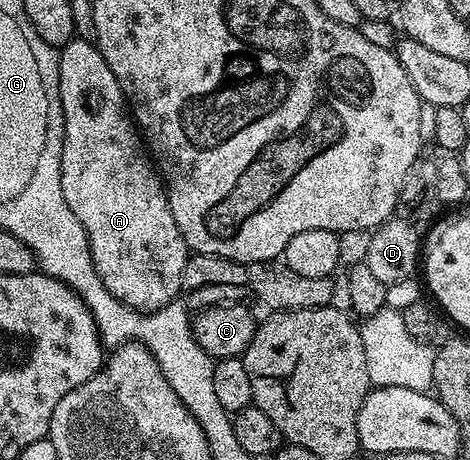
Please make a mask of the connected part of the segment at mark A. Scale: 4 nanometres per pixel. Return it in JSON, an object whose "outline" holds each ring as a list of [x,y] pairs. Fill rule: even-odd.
{"outline":[[[73,39],[67,45],[58,50],[59,58],[59,94],[61,95],[61,107],[63,108],[63,146],[61,147],[61,195],[65,195],[65,203],[69,203],[69,211],[77,215],[77,223],[85,227],[85,235],[89,239],[89,251],[95,264],[97,275],[101,283],[119,301],[124,301],[129,308],[140,311],[154,311],[172,304],[180,296],[181,271],[185,267],[189,250],[181,231],[177,227],[177,219],[173,219],[173,211],[167,202],[167,191],[149,156],[145,142],[125,104],[125,98],[113,71],[109,71],[109,63],[101,55],[99,46],[94,41]]]}

